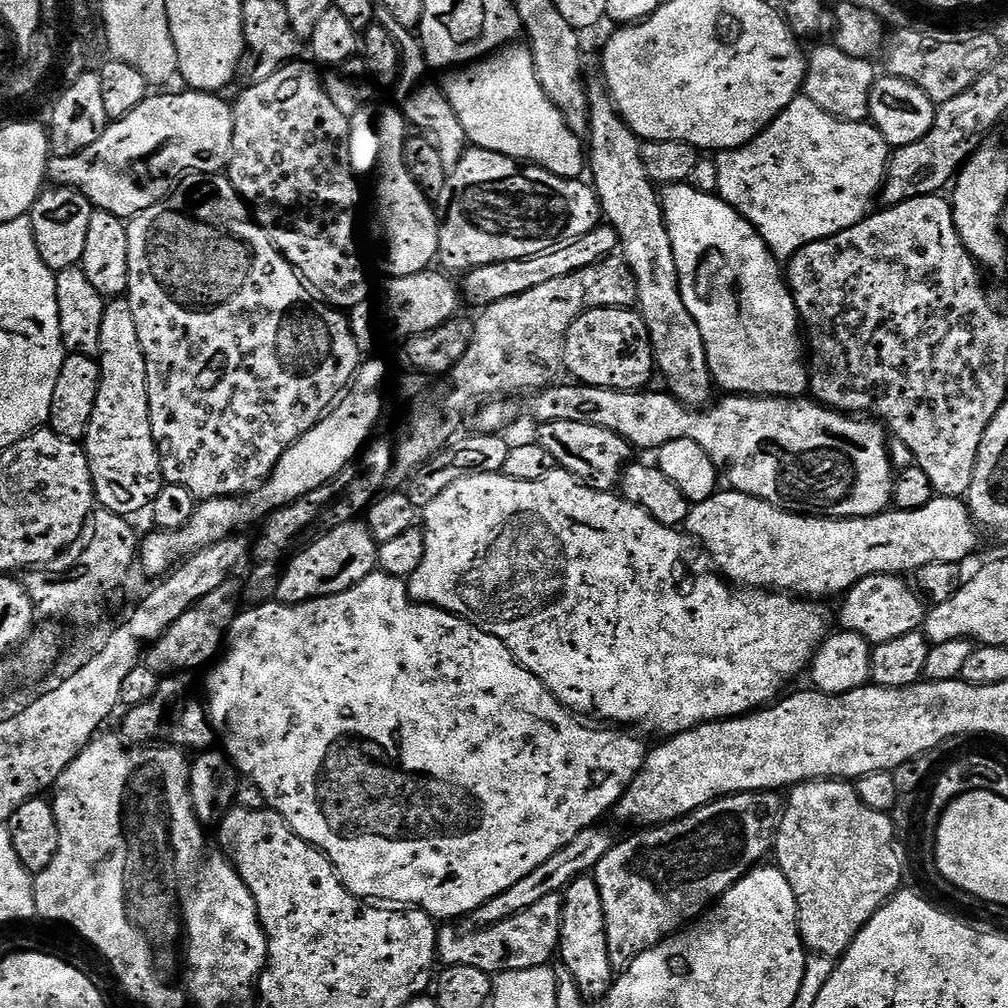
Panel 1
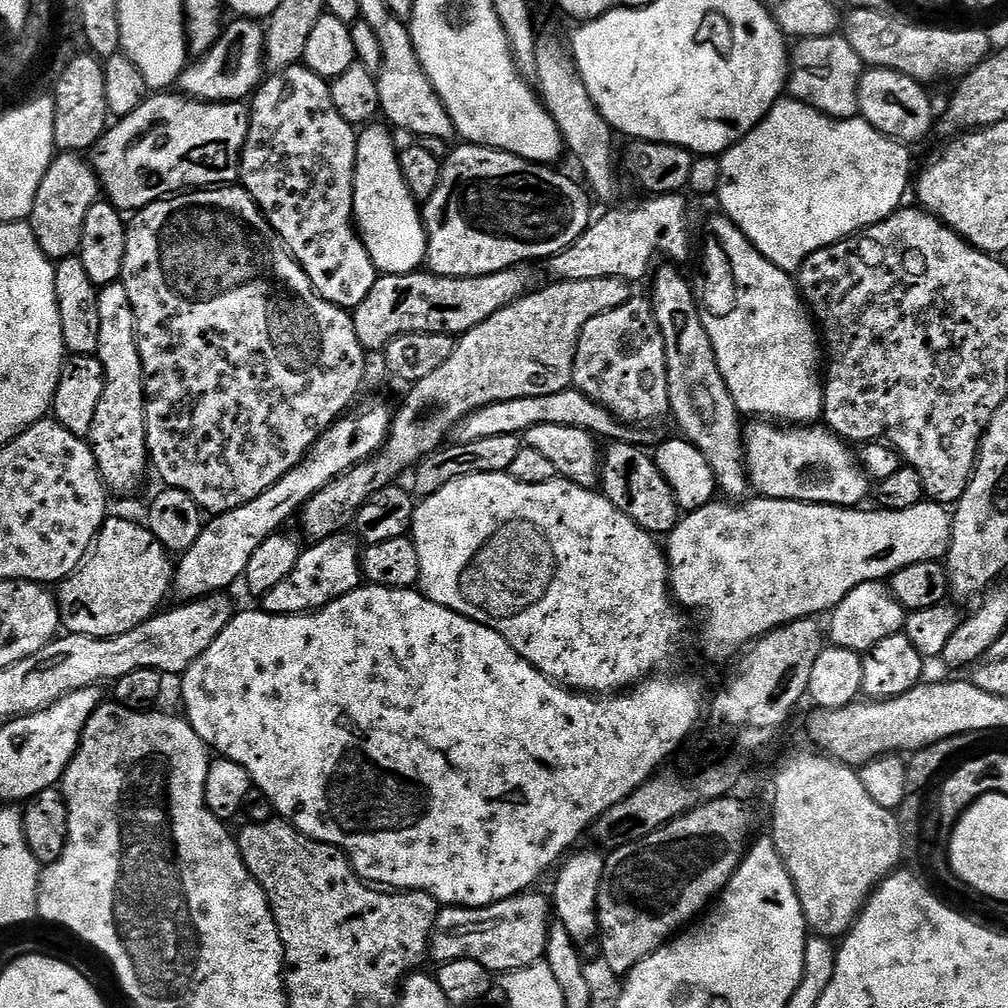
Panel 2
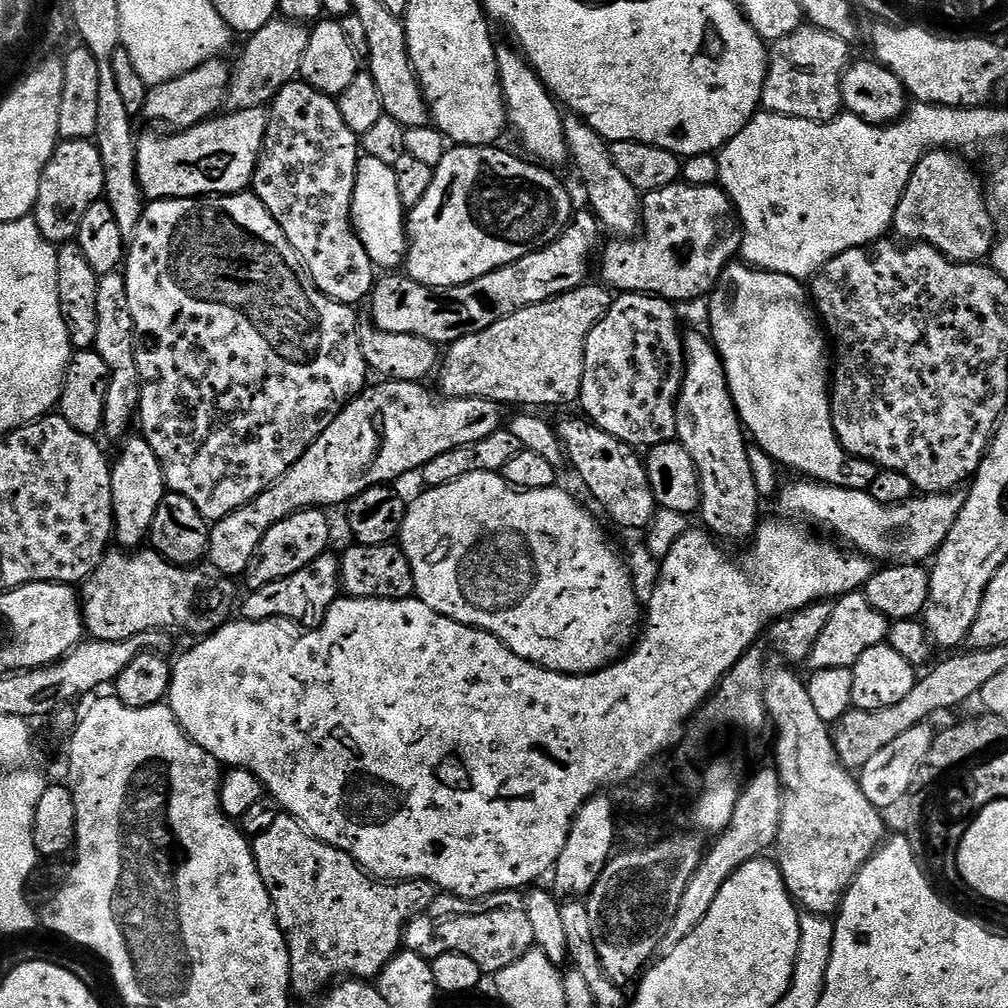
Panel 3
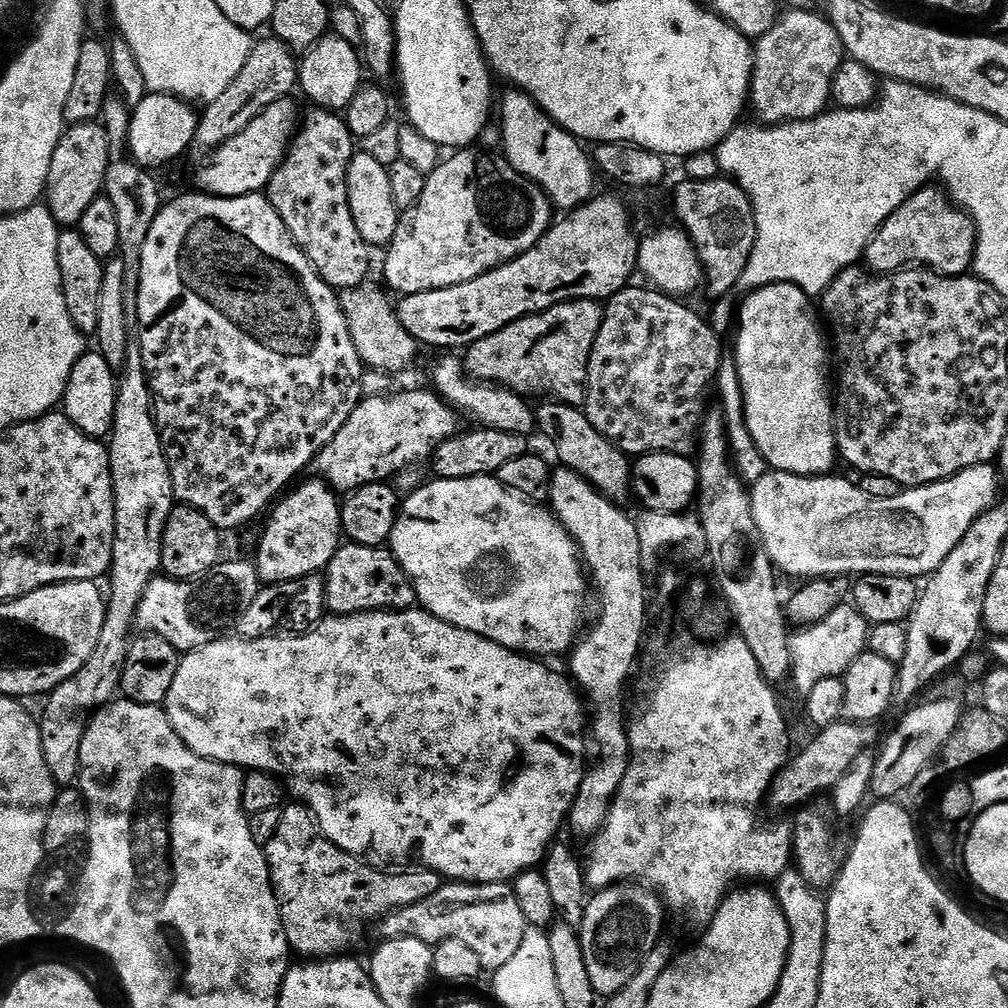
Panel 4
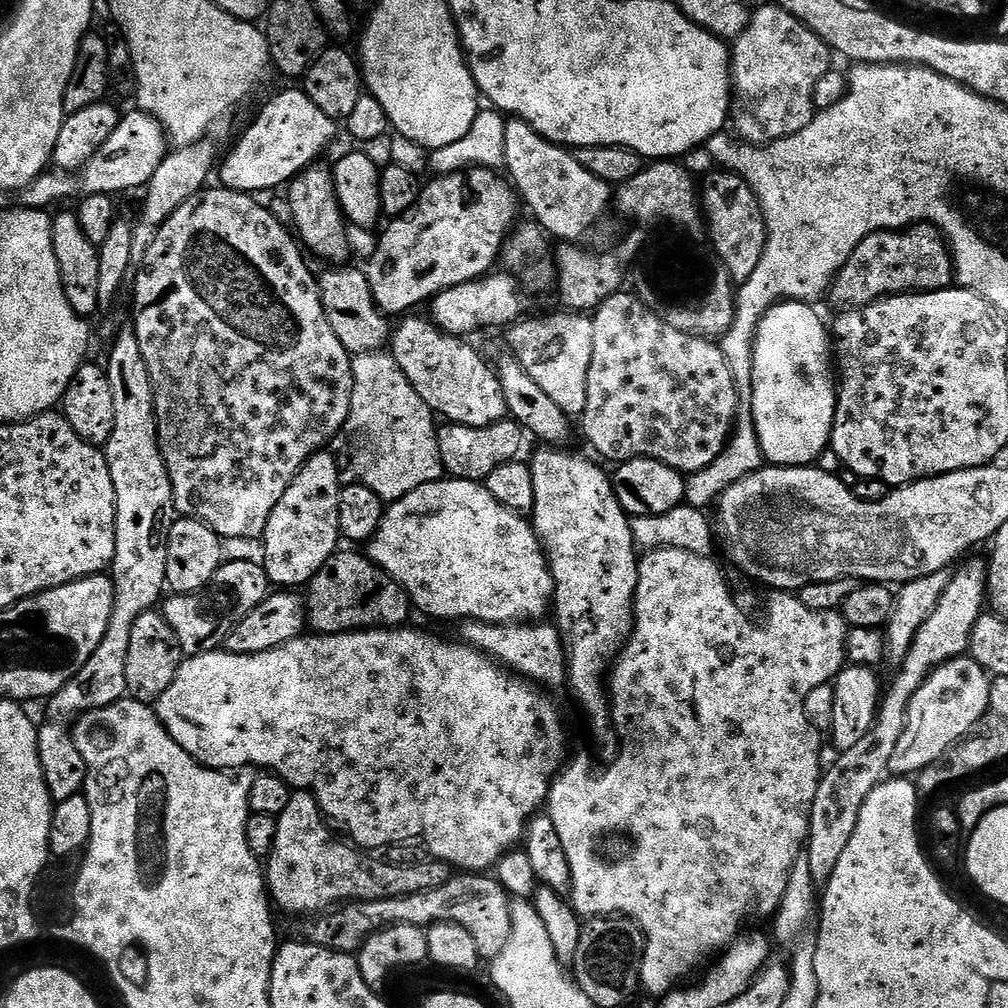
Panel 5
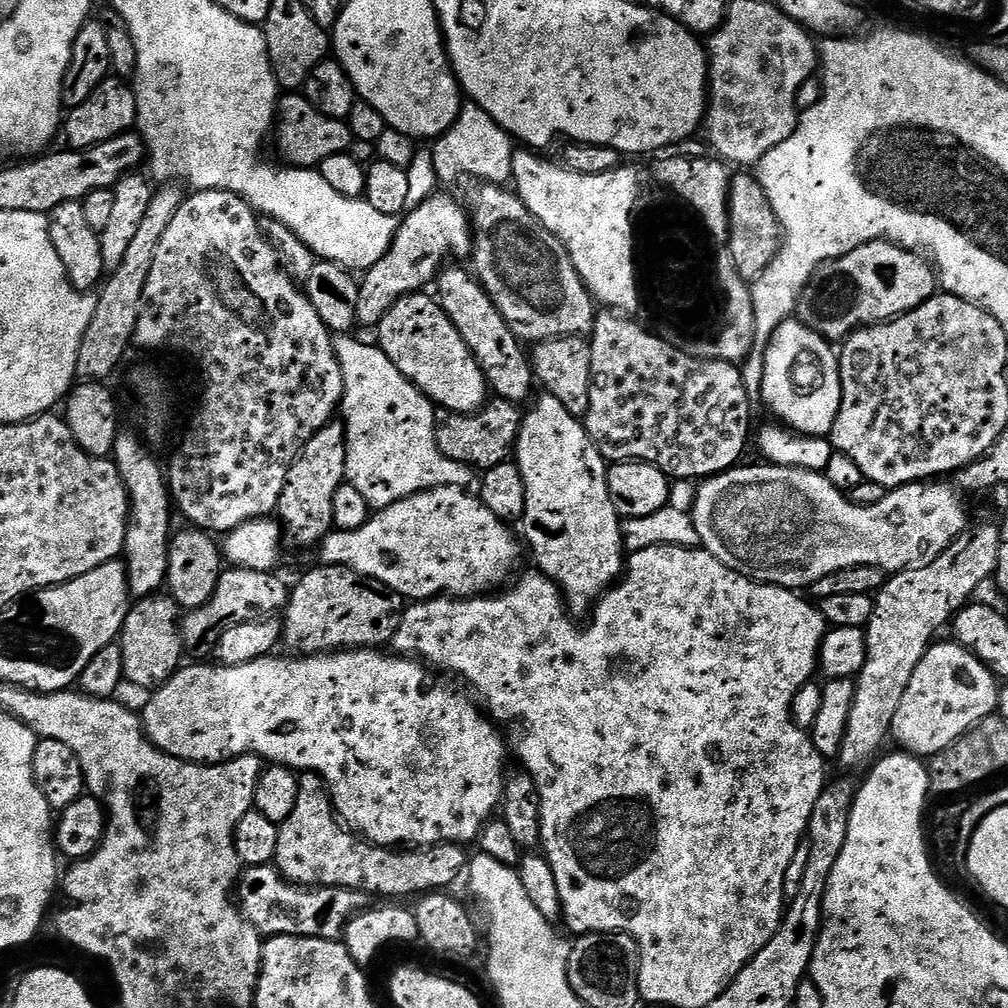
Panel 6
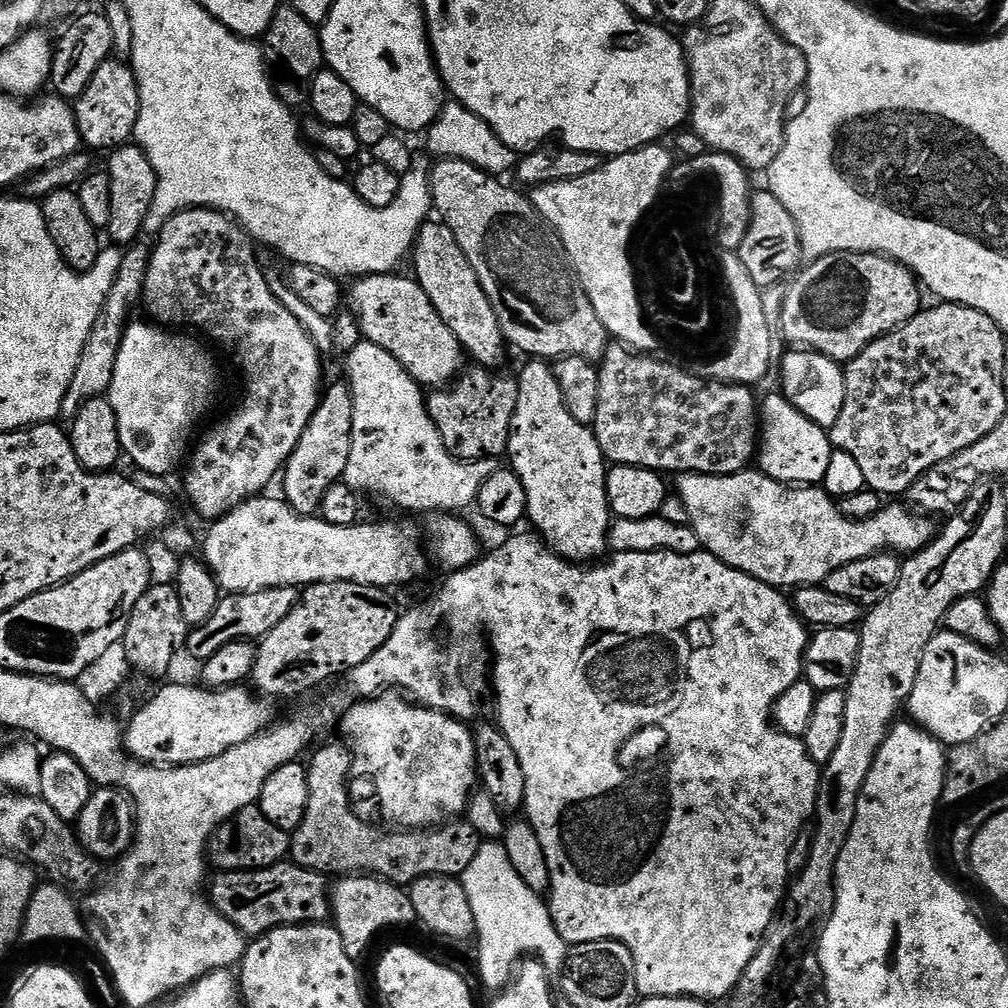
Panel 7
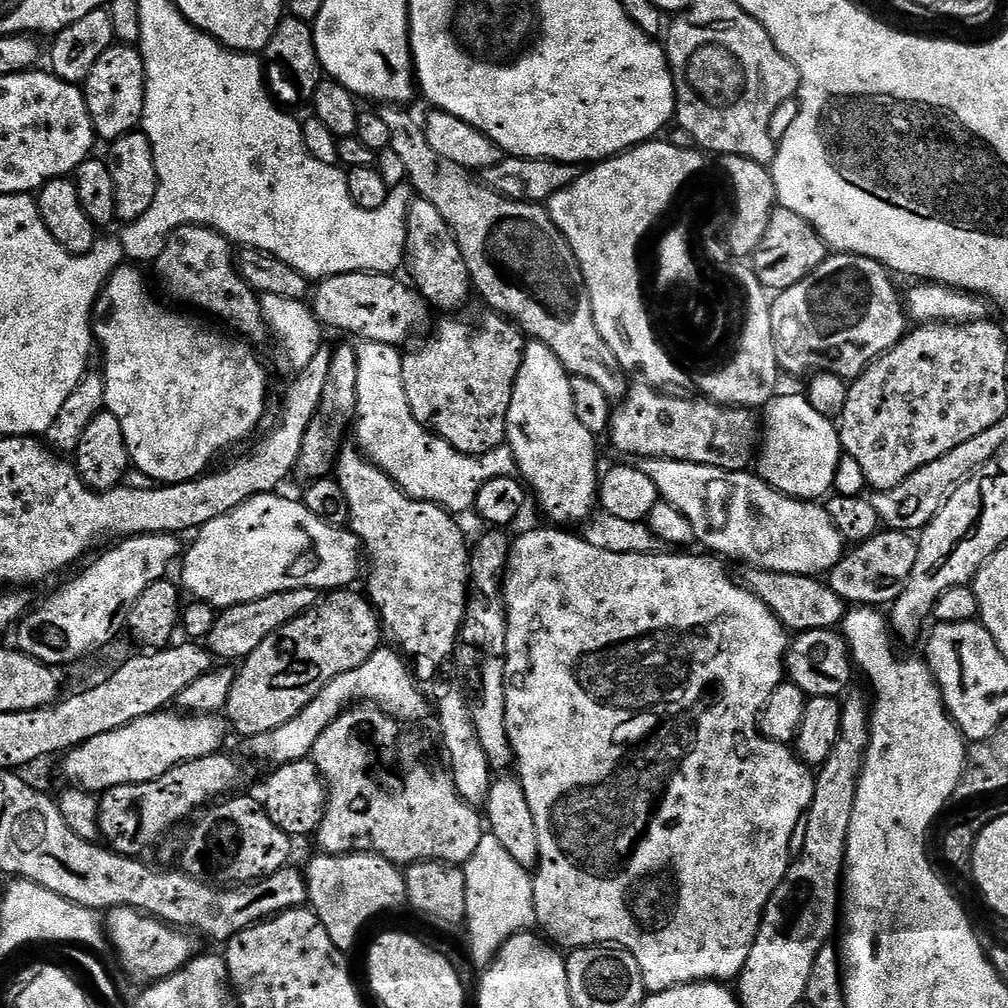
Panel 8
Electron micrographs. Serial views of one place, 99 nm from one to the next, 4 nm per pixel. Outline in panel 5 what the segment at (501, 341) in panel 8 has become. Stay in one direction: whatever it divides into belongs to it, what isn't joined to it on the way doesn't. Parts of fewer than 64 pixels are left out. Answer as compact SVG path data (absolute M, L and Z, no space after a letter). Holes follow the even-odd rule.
M511 418L499 420L488 428L475 428L447 422L439 425L438 454L442 454L444 471L454 480L487 481L492 471L498 470L506 462L517 459L524 448L526 433L521 424Z

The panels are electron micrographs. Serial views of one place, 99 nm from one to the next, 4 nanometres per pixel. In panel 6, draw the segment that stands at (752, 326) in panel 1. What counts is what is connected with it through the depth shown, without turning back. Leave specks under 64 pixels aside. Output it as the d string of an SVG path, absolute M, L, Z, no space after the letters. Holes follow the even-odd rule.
M799 318L784 320L763 349L766 362L761 390L763 407L773 412L775 419L801 436L831 437L832 427L840 413L842 386L840 362L833 345L805 326Z

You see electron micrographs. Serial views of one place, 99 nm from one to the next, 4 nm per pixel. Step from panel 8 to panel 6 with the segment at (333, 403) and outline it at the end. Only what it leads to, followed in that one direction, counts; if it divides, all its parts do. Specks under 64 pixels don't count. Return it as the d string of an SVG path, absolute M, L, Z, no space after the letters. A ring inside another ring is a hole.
M333 422L327 424L300 452L300 457L292 464L291 470L286 474L286 486L280 495L278 520L282 525L283 535L296 548L315 549L333 531L332 519L334 518L334 494L338 486L345 483L344 471L346 470L346 441L344 440L343 423Z

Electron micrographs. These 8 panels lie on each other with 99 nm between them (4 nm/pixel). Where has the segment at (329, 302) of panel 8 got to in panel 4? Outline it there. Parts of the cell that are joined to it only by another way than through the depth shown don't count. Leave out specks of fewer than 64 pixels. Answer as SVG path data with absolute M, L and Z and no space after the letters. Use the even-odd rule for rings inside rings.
M444 354L432 372L432 384L437 396L448 403L457 413L465 417L473 416L477 425L494 430L502 430L506 434L518 434L531 437L537 431L536 413L533 405L519 392L512 392L509 388L501 388L494 384L485 384L472 379L464 371L461 357L456 354ZM529 404L529 405L528 405ZM465 412L465 413L464 413ZM533 432L533 433L532 433Z

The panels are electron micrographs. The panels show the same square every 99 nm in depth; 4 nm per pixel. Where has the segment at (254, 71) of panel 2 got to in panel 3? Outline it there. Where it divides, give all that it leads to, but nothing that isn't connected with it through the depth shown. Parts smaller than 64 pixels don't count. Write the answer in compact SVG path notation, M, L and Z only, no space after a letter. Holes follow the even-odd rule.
M220 58L208 60L202 67L190 70L170 82L149 87L143 115L160 124L169 124L172 130L192 128L217 115L225 107L228 84L232 81L229 65L224 65L222 61Z

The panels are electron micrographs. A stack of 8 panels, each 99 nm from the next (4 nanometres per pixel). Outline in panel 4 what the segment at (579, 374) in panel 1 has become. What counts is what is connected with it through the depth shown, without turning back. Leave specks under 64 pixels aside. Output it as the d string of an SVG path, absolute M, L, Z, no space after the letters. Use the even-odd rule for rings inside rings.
M629 286L607 301L604 321L590 354L588 393L584 396L582 410L590 426L621 448L629 458L639 458L651 452L673 452L691 457L706 415L704 391L710 388L720 369L721 337L705 317L703 320L694 309L687 308L686 303L648 288Z

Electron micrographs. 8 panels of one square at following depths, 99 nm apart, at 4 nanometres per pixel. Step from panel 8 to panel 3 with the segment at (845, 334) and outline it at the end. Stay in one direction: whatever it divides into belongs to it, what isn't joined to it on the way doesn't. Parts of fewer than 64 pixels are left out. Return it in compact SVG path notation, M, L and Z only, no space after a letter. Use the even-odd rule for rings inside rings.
M930 150L921 160L914 166L914 174L910 174L910 182L906 186L906 190L902 194L902 198L896 207L896 213L892 219L892 228L901 236L899 239L904 242L915 242L917 244L929 244L930 247L938 249L947 258L947 260L955 260L957 264L979 264L987 261L992 255L993 248L996 247L998 239L998 231L996 232L996 220L988 213L988 208L984 205L984 196L986 200L986 188L980 185L978 177L972 173L972 168L963 160L963 155L957 154L952 150Z

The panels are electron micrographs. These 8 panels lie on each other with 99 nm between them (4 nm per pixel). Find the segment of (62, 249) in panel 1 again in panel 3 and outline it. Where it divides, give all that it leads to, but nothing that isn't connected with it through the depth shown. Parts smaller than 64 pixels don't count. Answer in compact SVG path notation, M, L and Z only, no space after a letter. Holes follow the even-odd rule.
M66 140L57 143L54 154L42 174L34 219L38 230L54 245L71 244L82 226L82 218L96 200L104 196L106 174L102 154L92 140Z

